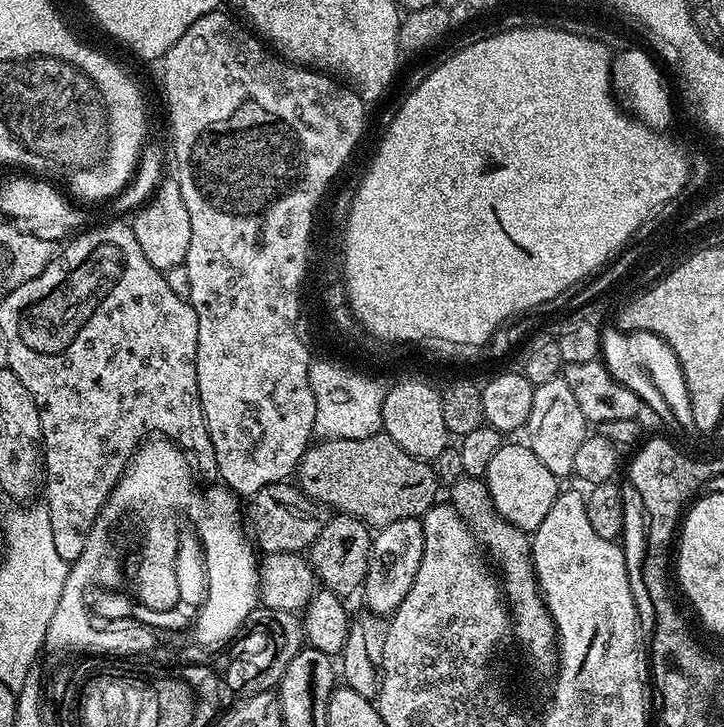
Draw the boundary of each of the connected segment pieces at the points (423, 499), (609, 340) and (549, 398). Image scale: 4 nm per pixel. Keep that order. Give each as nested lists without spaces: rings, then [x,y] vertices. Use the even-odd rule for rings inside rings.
[[[382,430],[370,438],[321,439],[316,443],[304,451],[304,457],[300,459],[300,466],[294,476],[300,489],[311,500],[317,500],[333,513],[353,516],[369,528],[379,530],[402,518],[423,517],[437,503],[436,491],[442,488],[437,479],[437,469],[427,460],[420,460],[414,454],[406,454],[406,450],[402,450],[402,446],[398,446],[398,442],[394,442],[394,438],[390,438]]]
[[[609,326],[601,331],[601,355],[603,361],[608,367],[616,370],[622,365],[624,359],[628,358],[631,365],[639,367],[649,375],[654,382],[654,386],[662,393],[663,398],[670,406],[670,412],[674,414],[675,425],[691,434],[698,434],[697,427],[694,423],[694,410],[690,403],[690,394],[686,388],[685,375],[682,374],[681,364],[677,356],[664,339],[658,338],[657,335],[650,334],[649,331],[634,331],[632,333],[623,333],[620,329]]]
[[[562,378],[542,382],[534,387],[534,403],[530,406],[530,418],[526,425],[526,443],[538,459],[558,478],[571,477],[574,473],[574,457],[578,446],[590,435],[588,419],[582,414],[570,386]]]

